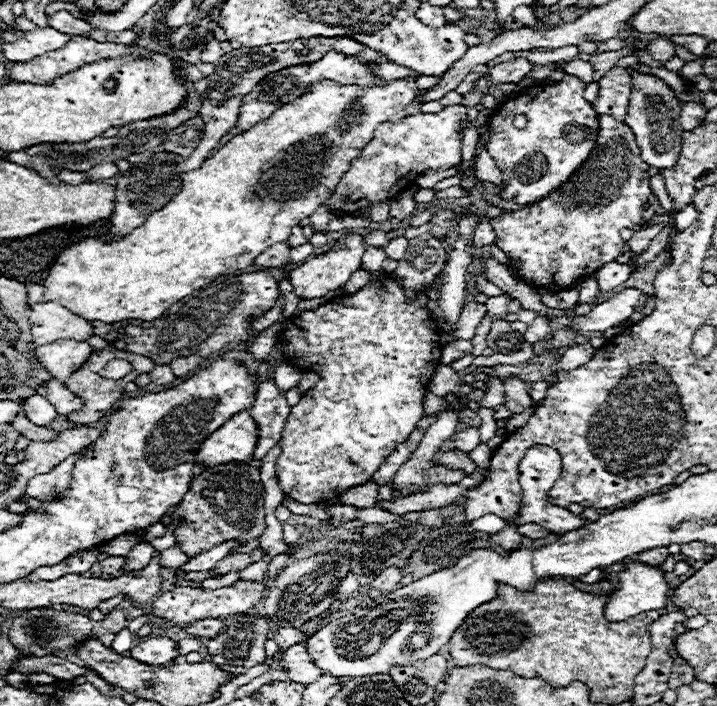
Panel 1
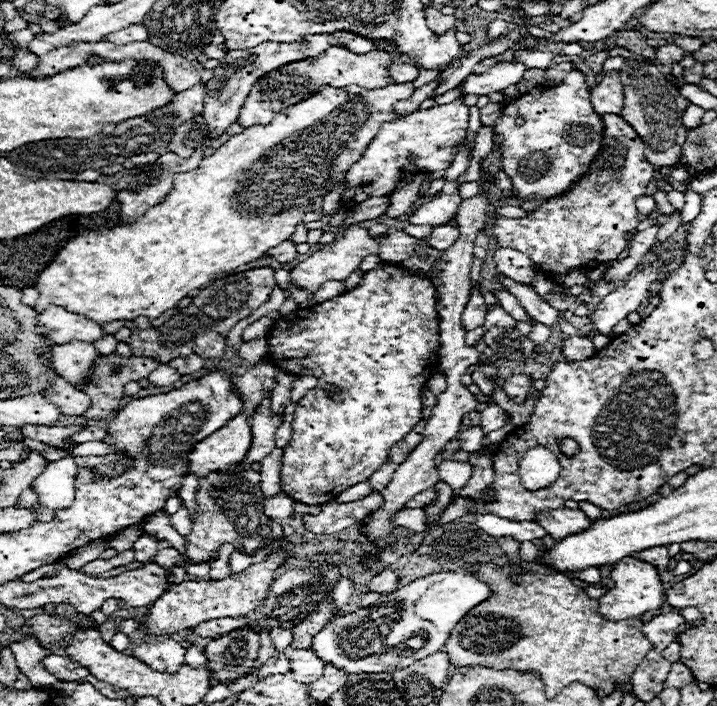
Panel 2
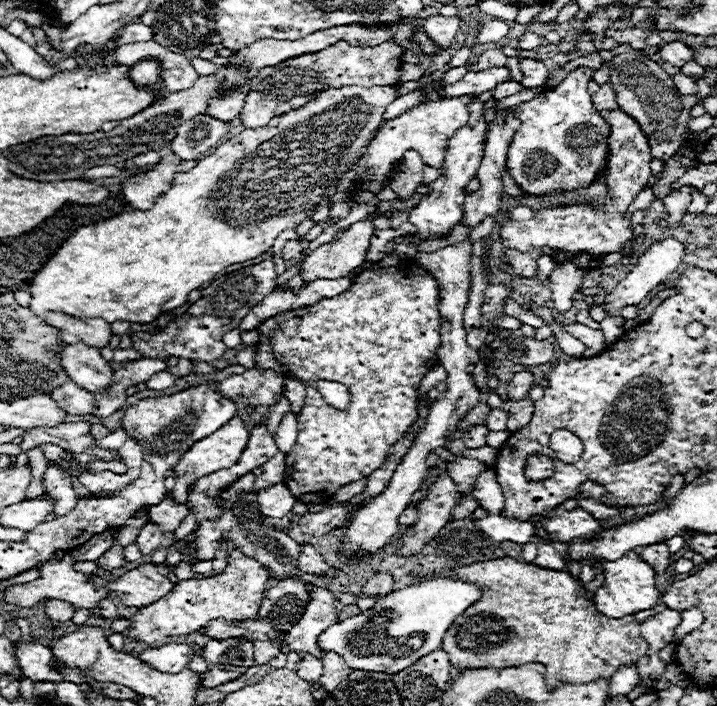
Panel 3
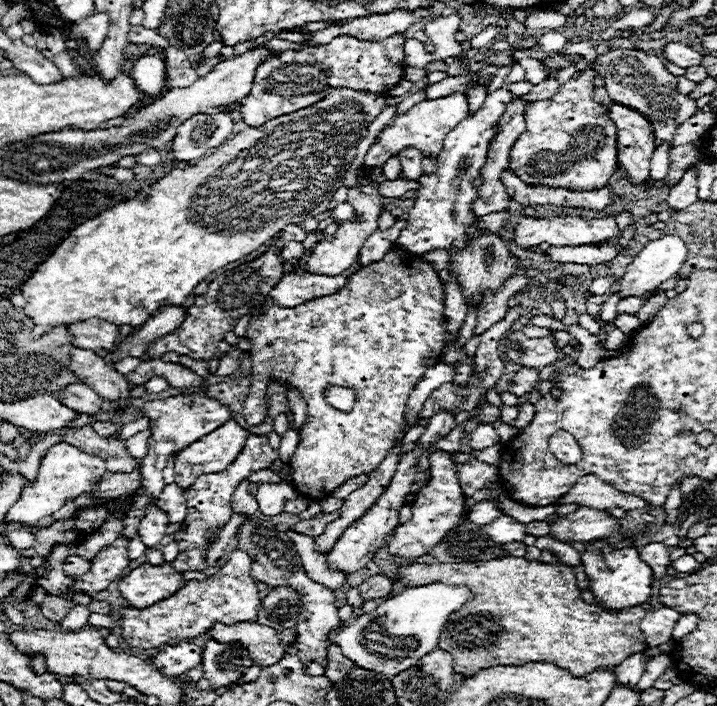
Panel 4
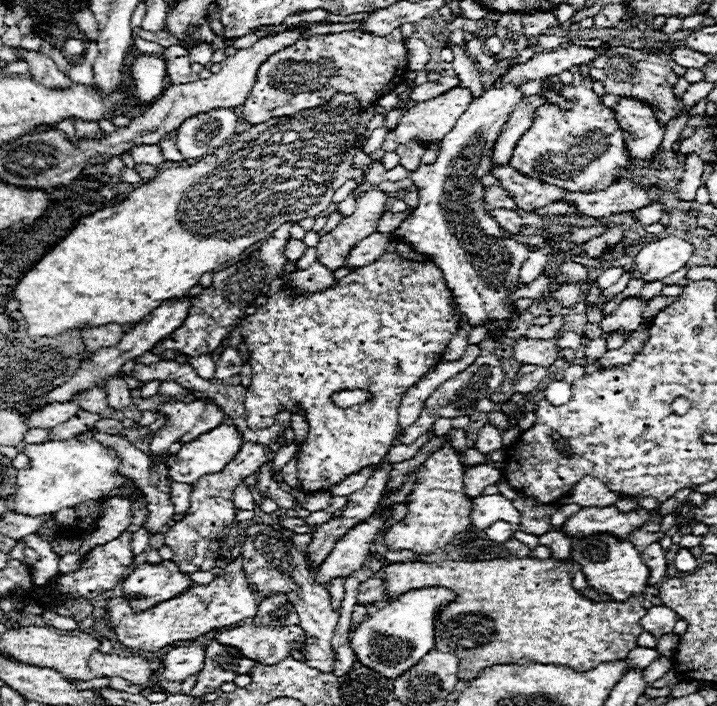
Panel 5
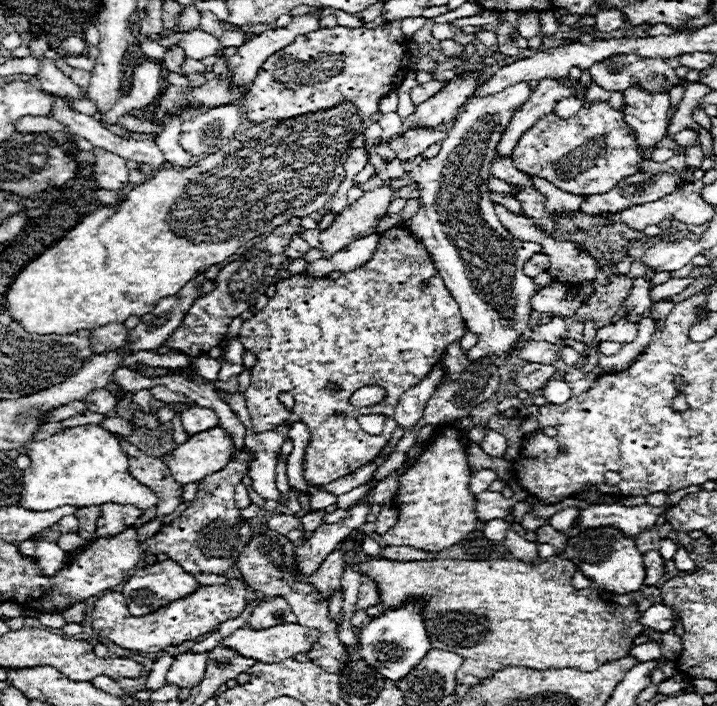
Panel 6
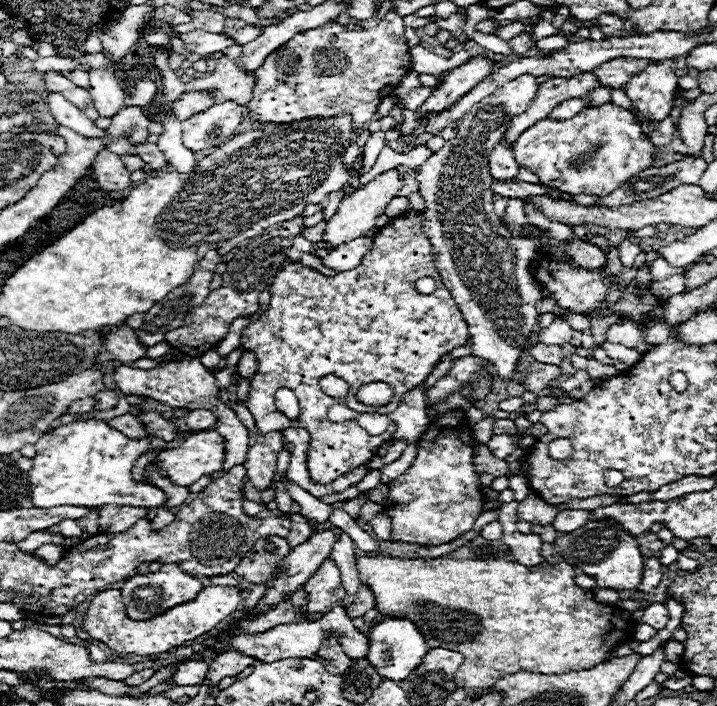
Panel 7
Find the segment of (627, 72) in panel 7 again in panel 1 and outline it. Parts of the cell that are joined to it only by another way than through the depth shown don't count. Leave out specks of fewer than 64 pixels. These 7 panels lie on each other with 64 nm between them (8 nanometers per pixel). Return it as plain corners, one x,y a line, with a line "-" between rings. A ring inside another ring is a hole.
632,70
630,72
632,82
632,98
630,98
630,110
626,116
626,124
636,134
636,140
642,148
642,160
650,164
652,168
664,170
672,168
678,160
680,146
682,146
682,128
680,128
680,112
682,112
682,100
674,94
670,86
666,86
658,76
654,74
642,74

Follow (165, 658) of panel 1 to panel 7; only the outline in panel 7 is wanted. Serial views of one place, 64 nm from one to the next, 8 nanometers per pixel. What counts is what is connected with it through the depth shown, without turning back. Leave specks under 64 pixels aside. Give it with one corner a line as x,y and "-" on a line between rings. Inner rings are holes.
186,660
178,666
176,674
170,680
174,680
178,686
194,686
206,678
206,672
208,672
206,660

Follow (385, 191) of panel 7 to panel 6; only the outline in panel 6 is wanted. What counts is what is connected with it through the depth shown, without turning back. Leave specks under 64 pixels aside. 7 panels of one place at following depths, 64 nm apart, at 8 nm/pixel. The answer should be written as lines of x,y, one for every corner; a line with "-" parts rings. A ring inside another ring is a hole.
386,182
384,186
364,192
354,204
346,206
332,224
320,232
320,250
324,258
330,258
334,252
342,250
350,242
374,234
376,220
386,214
388,204
392,202
394,188

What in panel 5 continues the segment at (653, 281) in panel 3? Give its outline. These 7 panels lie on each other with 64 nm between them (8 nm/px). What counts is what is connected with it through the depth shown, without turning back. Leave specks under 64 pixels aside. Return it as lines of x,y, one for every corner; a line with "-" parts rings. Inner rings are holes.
670,236
644,246
636,256
636,262
632,264
632,268
640,272
640,278
644,282
662,280
668,274
684,268
686,262
692,258
692,254
694,254
694,248
690,242

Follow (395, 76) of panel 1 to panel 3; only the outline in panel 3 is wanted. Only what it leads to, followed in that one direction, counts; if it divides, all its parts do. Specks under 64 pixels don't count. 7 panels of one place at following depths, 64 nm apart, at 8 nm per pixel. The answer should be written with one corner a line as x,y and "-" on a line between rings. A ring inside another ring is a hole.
402,62
400,66
400,82
410,82
410,80
420,80
424,76
424,70
420,66
414,64
406,64

